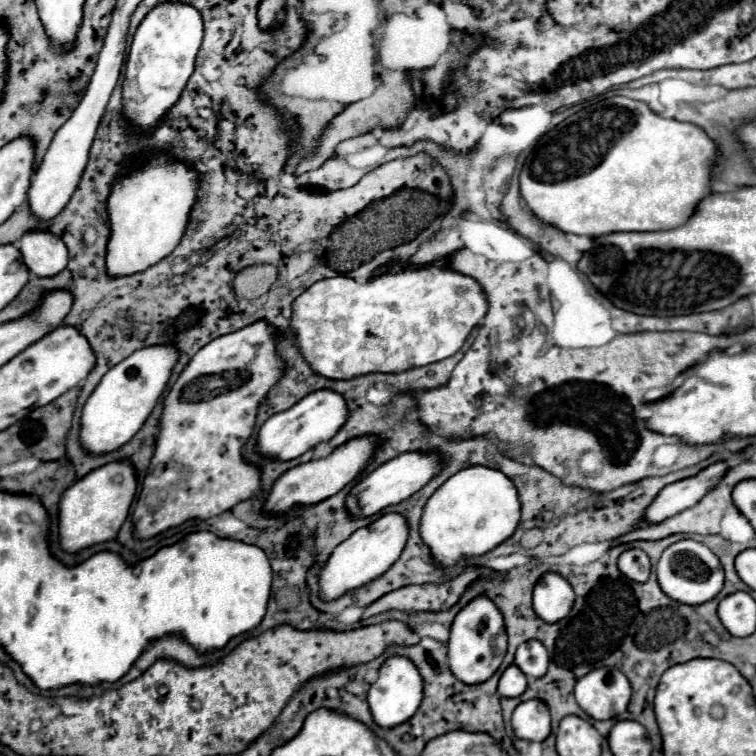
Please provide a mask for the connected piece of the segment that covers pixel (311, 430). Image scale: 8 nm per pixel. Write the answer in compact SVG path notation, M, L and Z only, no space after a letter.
M331 390L313 392L311 396L305 396L293 408L271 416L259 428L259 434L257 434L257 452L261 456L267 456L267 458L279 460L279 462L293 460L293 458L305 454L309 448L317 446L319 442L331 440L337 434L337 430L345 424L347 414L349 414L347 412L347 404L345 404L341 394L331 392Z

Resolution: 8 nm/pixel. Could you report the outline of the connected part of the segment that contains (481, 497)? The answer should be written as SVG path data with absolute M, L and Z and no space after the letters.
M471 466L451 476L427 500L419 524L421 540L443 568L451 568L465 558L477 558L493 550L509 536L519 524L519 496L511 480L485 466Z

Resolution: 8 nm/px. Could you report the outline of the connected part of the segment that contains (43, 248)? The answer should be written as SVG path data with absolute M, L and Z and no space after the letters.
M27 232L17 242L17 248L23 264L37 278L55 276L67 266L67 246L49 232Z

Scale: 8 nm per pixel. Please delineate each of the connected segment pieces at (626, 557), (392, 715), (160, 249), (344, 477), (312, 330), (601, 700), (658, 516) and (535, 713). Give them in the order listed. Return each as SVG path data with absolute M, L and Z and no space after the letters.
M633 548L633 550L625 550L619 556L619 570L629 580L647 582L649 572L651 572L651 564L649 564L649 558L647 558L647 554L643 550Z
M393 656L381 666L377 682L373 682L369 688L367 702L369 702L369 710L373 714L375 724L379 724L381 728L395 728L407 722L417 712L421 698L423 698L423 680L421 680L419 670L415 668L411 660Z
M155 152L139 170L135 170L127 178L121 178L113 186L109 204L107 204L109 218L111 218L111 240L107 244L109 276L129 276L129 274L141 272L141 270L149 268L151 264L159 262L161 258L165 258L167 254L171 254L171 250L179 244L179 240L183 238L183 232L187 228L189 212L191 212L191 206L195 204L197 182L199 182L199 174L193 168L189 168L183 162L171 160L167 154Z
M377 436L353 438L347 444L335 448L327 458L311 460L307 464L299 464L287 470L283 476L279 476L279 480L275 480L271 492L263 500L263 514L279 516L289 512L293 506L309 506L331 498L333 494L337 494L341 488L345 488L349 482L353 482L359 476L365 462L371 460L375 448L377 448Z
M407 268L399 274L381 274L365 284L345 276L319 280L295 298L289 326L293 344L315 374L331 380L349 380L369 372L403 372L449 358L463 346L485 312L485 294L473 278L445 268Z
M595 668L575 684L577 704L593 720L611 720L627 710L631 684L617 668Z
M717 462L717 464L707 466L693 478L685 478L685 480L665 486L659 492L659 496L655 496L655 500L645 508L645 514L639 520L639 528L659 524L691 508L691 504L697 504L711 488L717 486L717 482L723 478L725 472L727 472L727 464Z
M541 700L521 702L513 712L511 726L517 738L529 742L543 742L551 734L551 718L547 706Z

